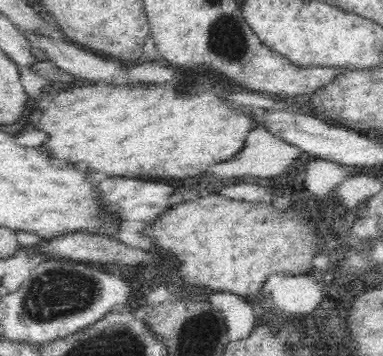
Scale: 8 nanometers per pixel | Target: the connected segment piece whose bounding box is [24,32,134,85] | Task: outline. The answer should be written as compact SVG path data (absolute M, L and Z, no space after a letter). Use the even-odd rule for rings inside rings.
M28 32L24 33L24 36L30 41L32 47L43 50L50 61L74 76L77 83L82 80L88 80L91 84L93 82L93 84L112 83L122 85L134 82L132 79L128 80L127 68L122 68L119 61L111 62L98 55L90 54L90 52L84 52L78 46L62 42L65 38L54 40L50 36Z

